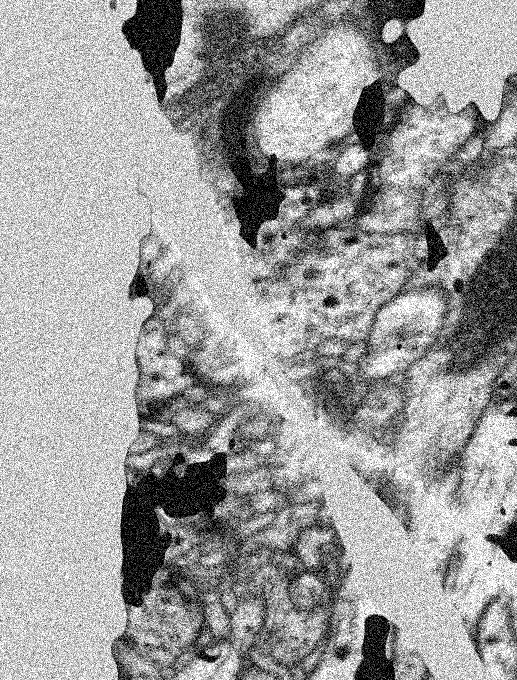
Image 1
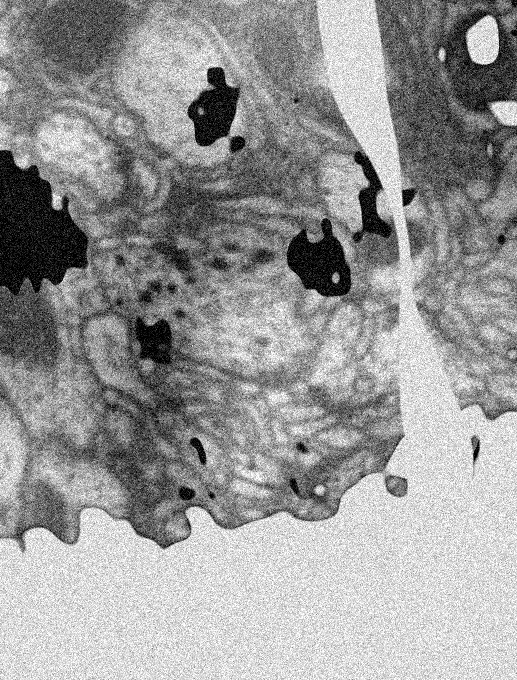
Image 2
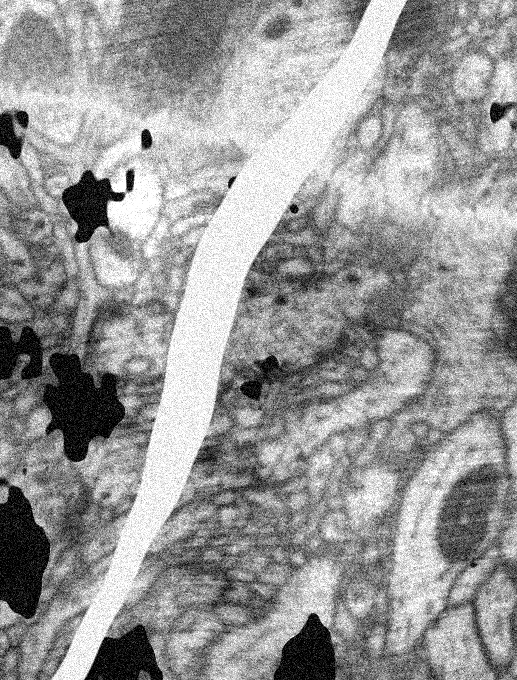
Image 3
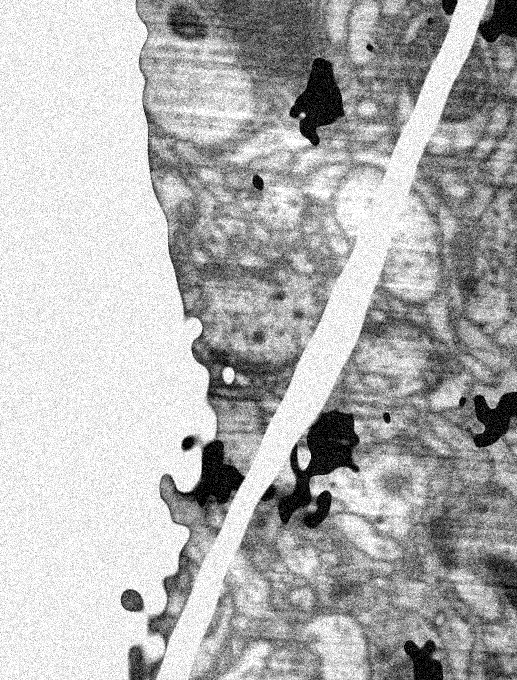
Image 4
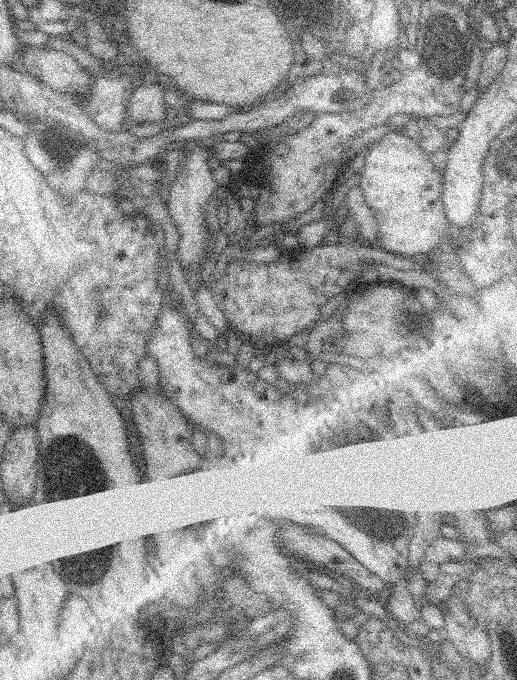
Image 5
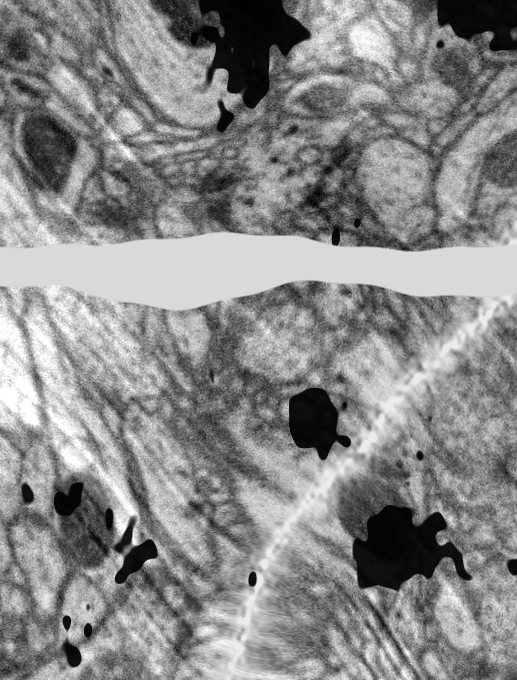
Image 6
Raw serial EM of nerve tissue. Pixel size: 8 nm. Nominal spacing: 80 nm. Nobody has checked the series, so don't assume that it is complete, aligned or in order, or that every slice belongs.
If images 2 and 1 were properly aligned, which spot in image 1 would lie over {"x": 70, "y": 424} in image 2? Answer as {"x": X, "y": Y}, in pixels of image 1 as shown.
{"x": 440, "y": 401}

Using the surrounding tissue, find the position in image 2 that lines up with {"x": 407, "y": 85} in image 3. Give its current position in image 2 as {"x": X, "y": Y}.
{"x": 75, "y": 93}

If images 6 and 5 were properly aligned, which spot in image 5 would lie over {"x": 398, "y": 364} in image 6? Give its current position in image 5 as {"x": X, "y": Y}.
{"x": 398, "y": 325}

